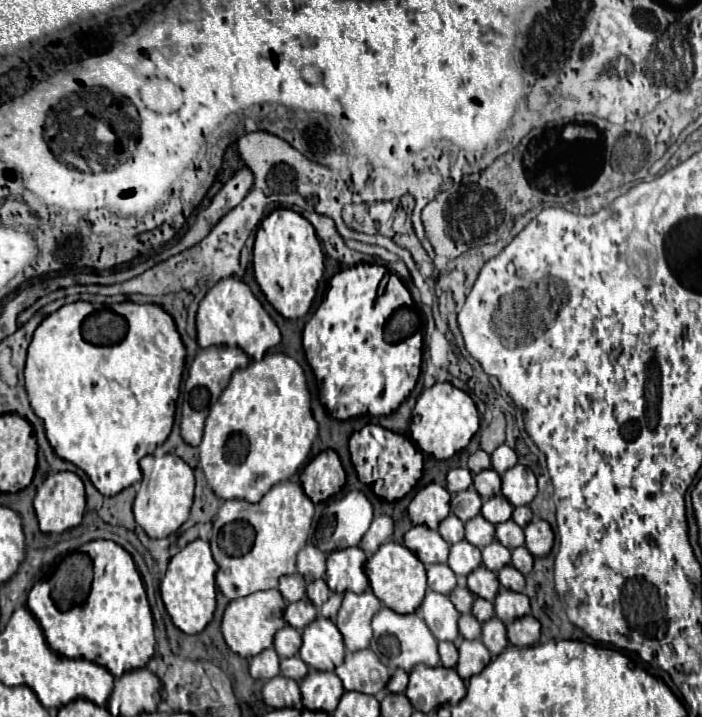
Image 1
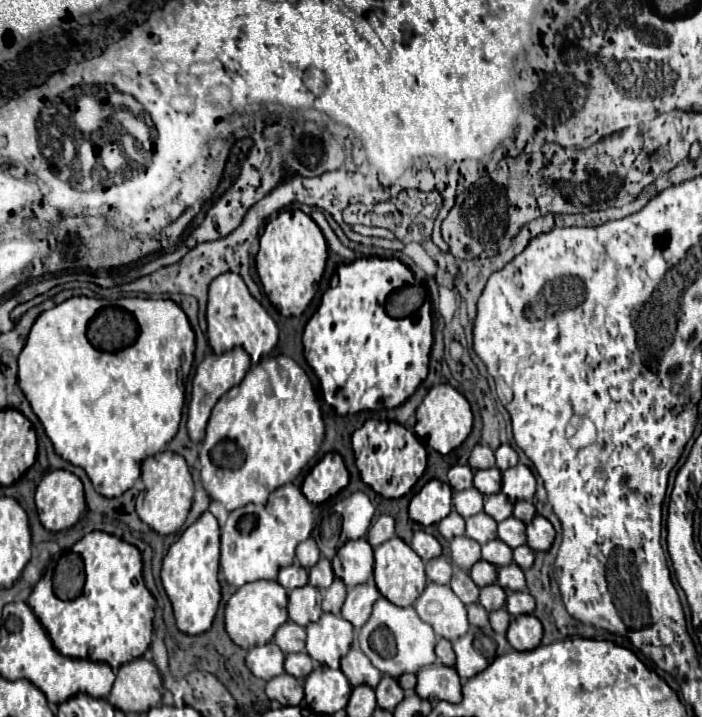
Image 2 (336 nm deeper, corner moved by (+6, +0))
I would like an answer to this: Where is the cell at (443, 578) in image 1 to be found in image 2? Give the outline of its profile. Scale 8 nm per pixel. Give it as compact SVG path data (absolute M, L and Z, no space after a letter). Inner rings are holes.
M439 556L439 558L433 558L425 564L425 574L427 574L427 580L431 580L435 584L449 584L453 568L447 562L447 558Z

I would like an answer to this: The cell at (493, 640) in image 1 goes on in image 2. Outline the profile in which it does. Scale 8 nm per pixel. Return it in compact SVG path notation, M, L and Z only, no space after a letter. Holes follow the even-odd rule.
M505 608L489 612L489 624L497 632L505 632L509 628L509 620L511 620L511 616L509 616L509 612Z

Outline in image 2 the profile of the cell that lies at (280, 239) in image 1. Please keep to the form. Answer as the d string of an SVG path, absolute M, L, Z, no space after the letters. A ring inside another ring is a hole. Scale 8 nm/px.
M285 210L273 218L259 240L255 268L265 294L283 316L301 316L315 296L317 282L323 276L327 260L327 242L319 226L301 210Z

